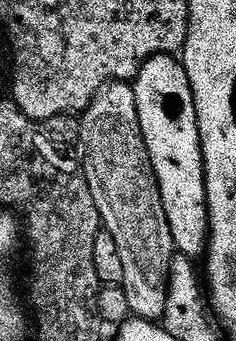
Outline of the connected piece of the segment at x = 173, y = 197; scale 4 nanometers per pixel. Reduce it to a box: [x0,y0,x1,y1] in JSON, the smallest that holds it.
[133,55,209,257]

